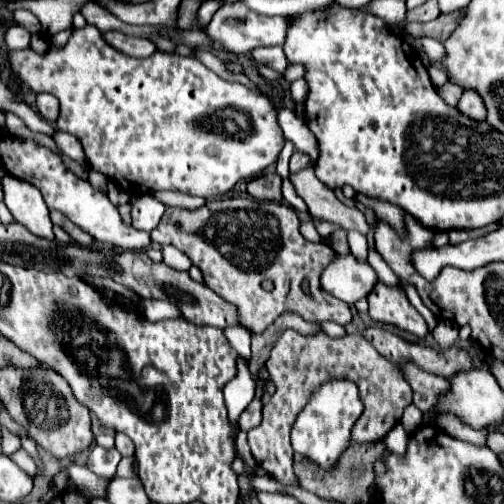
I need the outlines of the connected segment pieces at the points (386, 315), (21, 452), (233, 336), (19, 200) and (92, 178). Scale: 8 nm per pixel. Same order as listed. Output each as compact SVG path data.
M378 281L372 295L368 295L368 305L370 317L376 323L394 325L398 329L414 333L420 339L424 339L430 333L424 317L412 307L406 293L402 293L396 287L384 287L384 283Z
M18 449L10 455L12 461L16 461L18 467L24 467L24 471L32 471L32 475L36 475L36 463L32 459L32 455L26 449Z
M228 327L224 329L224 337L234 347L234 351L250 359L250 333L248 331L244 331L242 327Z
M6 175L2 179L2 189L6 207L12 211L18 223L22 223L36 237L54 239L48 207L44 203L44 197L34 185L18 177Z
M93 169L89 170L88 181L92 186L99 191L105 192L107 187L108 178L94 171Z

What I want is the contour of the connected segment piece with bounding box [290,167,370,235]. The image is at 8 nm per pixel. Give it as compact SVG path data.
M312 167L292 175L290 181L296 187L296 193L306 201L308 211L314 219L338 225L346 231L354 229L354 231L360 231L362 235L368 235L370 225L366 223L364 213L360 209L346 207L342 201L338 201L334 191L324 187L324 183L316 179Z

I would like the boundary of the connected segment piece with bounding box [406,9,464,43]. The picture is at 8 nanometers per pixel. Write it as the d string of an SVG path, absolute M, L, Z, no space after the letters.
M464 9L448 13L448 15L440 15L438 19L428 21L428 23L408 23L406 31L414 37L432 37L432 39L444 43L448 39L448 35L458 27L460 19L464 19Z

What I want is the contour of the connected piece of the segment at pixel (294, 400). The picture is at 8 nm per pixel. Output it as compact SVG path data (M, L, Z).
M284 331L278 343L272 347L266 361L266 371L276 385L270 403L264 407L262 423L248 431L248 445L256 463L278 483L286 487L298 487L296 473L292 467L292 445L290 431L298 413L310 401L310 395L330 379L348 379L358 385L364 411L354 423L350 445L356 443L376 443L400 421L406 405L412 403L412 389L400 375L400 371L386 361L362 335L346 335L332 339L326 333L300 335L298 331Z

